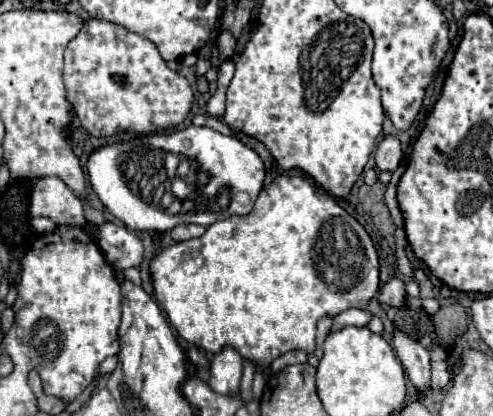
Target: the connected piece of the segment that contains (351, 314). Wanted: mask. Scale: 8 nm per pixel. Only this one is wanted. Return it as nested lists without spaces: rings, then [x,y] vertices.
[[[351,308],[351,310],[345,310],[341,312],[337,318],[335,318],[335,324],[332,324],[330,331],[340,330],[341,326],[345,324],[353,324],[353,326],[367,326],[365,322],[371,322],[373,314],[363,310],[363,308]]]

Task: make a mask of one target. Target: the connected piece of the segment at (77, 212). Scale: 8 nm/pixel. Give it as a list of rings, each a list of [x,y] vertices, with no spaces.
[[[39,178],[33,184],[29,198],[31,216],[47,216],[55,224],[85,226],[83,202],[75,196],[61,178]]]

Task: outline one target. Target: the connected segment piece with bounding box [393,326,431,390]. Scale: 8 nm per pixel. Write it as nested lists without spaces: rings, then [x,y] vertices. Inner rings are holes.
[[[397,326],[393,330],[393,346],[395,346],[397,358],[401,360],[403,368],[407,370],[413,386],[417,390],[427,390],[429,380],[431,380],[429,352],[419,342],[415,342],[415,338],[411,338],[407,332],[403,332]]]

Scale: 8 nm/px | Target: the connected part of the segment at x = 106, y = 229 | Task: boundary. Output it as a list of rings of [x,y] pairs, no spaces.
[[[103,222],[97,226],[97,244],[115,270],[125,270],[139,266],[143,260],[141,240],[129,232],[125,226],[113,222]]]

